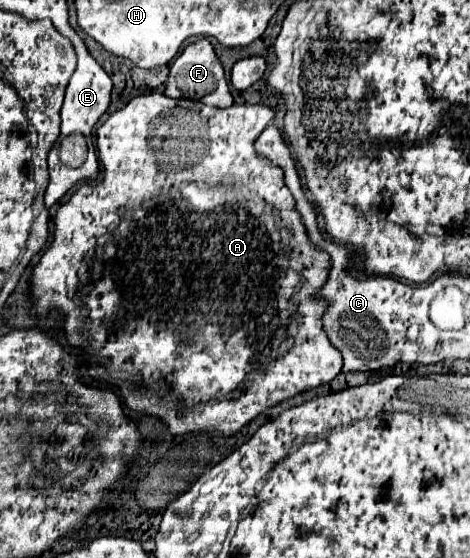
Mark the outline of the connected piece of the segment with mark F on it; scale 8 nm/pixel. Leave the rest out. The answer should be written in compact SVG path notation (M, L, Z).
M198 39L190 45L186 45L182 49L182 53L172 61L164 95L176 97L176 99L182 99L182 97L194 99L194 101L200 101L200 103L212 105L212 107L230 107L232 105L232 95L230 95L230 89L228 89L228 83L224 77L222 63L218 61L214 47L210 45L208 39Z

